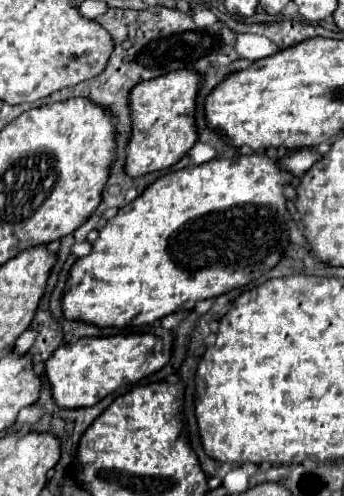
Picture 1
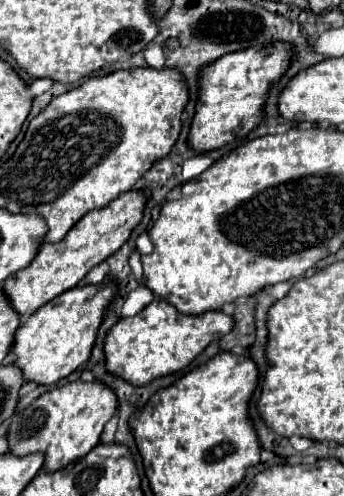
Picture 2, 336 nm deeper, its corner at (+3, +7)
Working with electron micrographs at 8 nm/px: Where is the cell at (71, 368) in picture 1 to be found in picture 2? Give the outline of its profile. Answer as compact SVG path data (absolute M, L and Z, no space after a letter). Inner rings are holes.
M153 301L141 313L133 317L123 317L105 339L105 361L107 369L129 381L131 385L147 385L157 377L165 377L185 369L203 353L203 349L227 335L235 325L231 315L223 311L209 311L201 317L189 317L177 313L167 301Z

